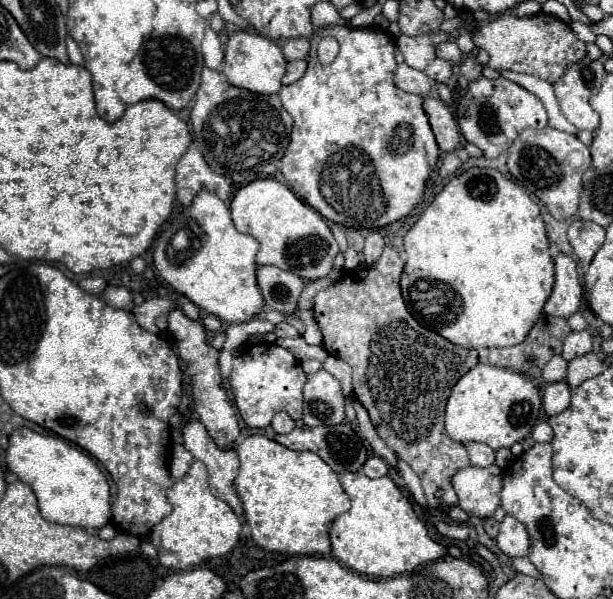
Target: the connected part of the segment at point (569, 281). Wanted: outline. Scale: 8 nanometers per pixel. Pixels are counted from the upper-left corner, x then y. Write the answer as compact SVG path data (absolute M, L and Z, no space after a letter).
M557 253L555 257L555 285L553 291L543 305L543 311L547 315L559 315L569 317L573 311L581 306L581 279L577 261L567 253Z

